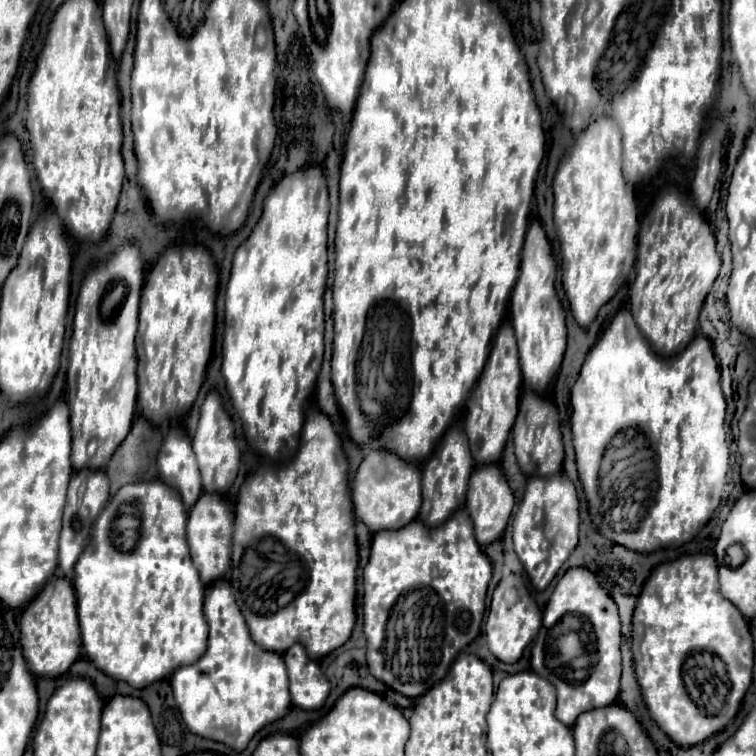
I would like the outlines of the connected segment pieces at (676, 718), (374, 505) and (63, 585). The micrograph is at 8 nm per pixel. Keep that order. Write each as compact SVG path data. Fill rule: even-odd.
M690 554L682 556L674 562L660 564L644 584L638 604L632 618L632 654L634 654L634 668L636 668L636 680L640 686L640 692L644 696L644 702L648 706L650 716L654 716L654 722L674 740L674 744L702 744L702 740L708 740L714 736L714 732L724 730L736 716L742 698L752 684L752 668L754 668L754 648L752 648L752 636L748 630L746 620L738 612L734 604L730 604L720 592L718 592L718 562L712 554ZM694 652L710 652L718 656L724 666L726 674L732 682L730 696L726 700L726 708L718 716L706 716L688 696L684 682L682 682L682 664L684 660Z
M372 450L362 460L356 472L352 486L352 502L356 518L364 522L370 532L380 532L382 528L404 528L418 518L418 510L422 504L418 466L400 460L396 454Z
M58 576L46 584L46 588L24 608L20 618L20 644L22 654L28 662L28 670L34 676L58 678L80 658L80 632L78 632L78 610L74 600L74 588Z

